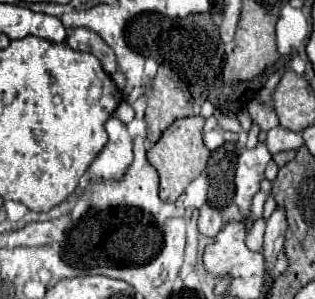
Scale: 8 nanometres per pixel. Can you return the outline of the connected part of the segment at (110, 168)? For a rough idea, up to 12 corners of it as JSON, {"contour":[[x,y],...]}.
{"contour":[[113,116],[109,142],[89,168],[89,182],[121,180],[133,162],[133,138]]}

